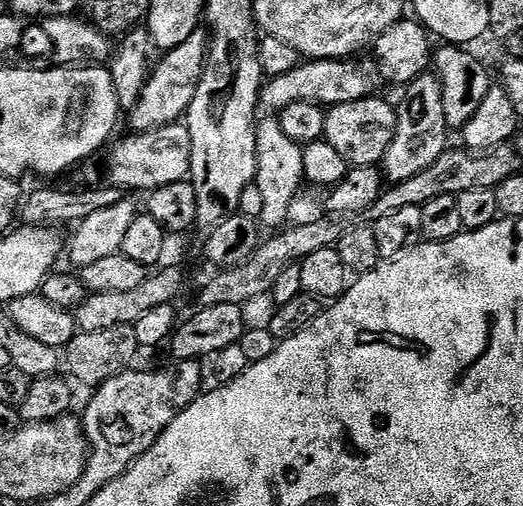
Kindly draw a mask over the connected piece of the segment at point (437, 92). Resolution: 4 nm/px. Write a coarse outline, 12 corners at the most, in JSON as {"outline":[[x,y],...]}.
{"outline":[[418,75],[381,164],[391,185],[449,147],[443,87]]}

